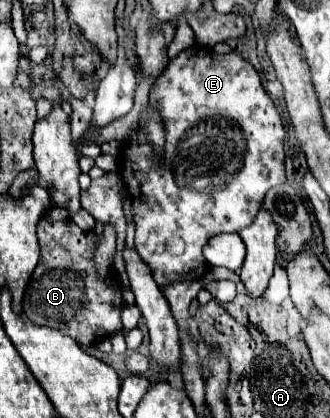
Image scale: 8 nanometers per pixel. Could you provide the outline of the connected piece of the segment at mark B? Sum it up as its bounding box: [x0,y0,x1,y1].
[22,222,124,346]

